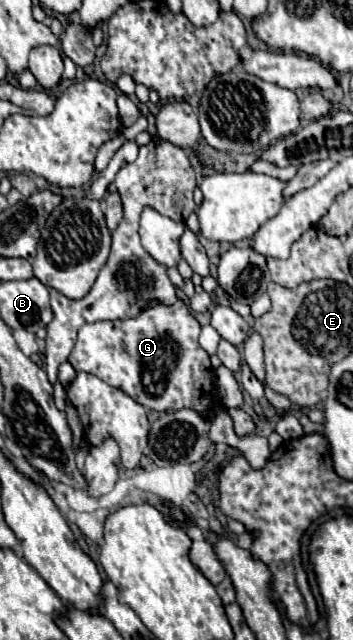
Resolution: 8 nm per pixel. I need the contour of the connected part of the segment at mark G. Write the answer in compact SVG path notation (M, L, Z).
M151 299L137 317L97 321L81 327L67 361L75 371L93 373L105 379L105 383L121 387L147 409L167 411L189 407L199 413L209 413L221 407L221 403L217 399L209 355L197 341L199 329L199 321L181 299L173 305Z

